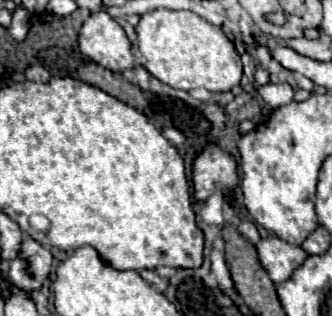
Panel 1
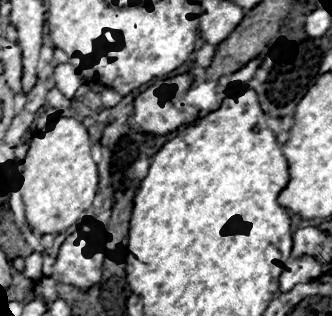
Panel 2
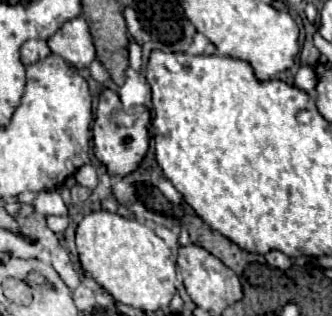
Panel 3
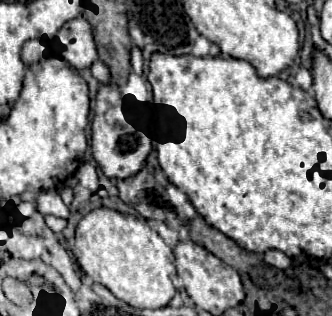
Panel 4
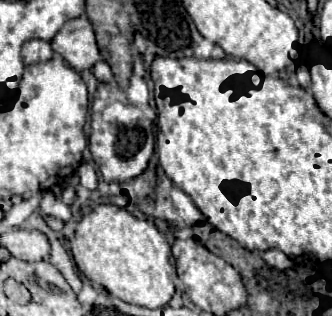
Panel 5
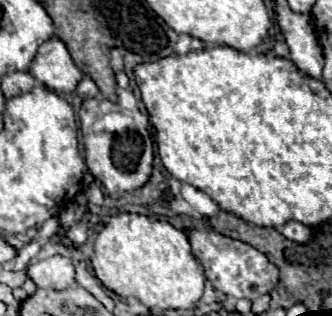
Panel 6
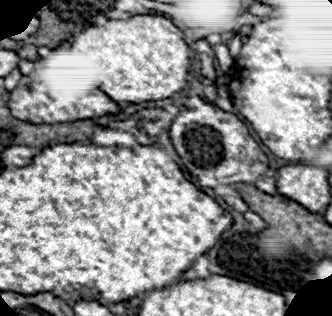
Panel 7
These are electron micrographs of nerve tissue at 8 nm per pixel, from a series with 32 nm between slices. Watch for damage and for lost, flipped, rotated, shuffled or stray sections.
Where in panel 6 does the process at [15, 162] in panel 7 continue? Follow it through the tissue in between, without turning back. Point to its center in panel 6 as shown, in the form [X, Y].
[297, 232]

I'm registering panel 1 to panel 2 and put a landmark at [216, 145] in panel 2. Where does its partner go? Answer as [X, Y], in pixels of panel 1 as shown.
[160, 210]

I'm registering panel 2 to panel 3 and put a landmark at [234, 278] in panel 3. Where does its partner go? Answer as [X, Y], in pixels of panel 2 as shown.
[97, 277]

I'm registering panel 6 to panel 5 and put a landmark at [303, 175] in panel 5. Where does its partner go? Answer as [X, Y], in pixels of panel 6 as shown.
[303, 143]

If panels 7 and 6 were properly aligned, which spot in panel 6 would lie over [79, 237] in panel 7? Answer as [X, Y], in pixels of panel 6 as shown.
[280, 131]

